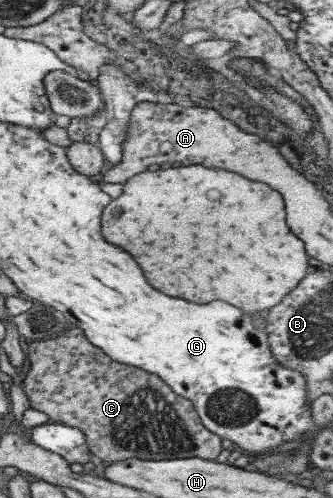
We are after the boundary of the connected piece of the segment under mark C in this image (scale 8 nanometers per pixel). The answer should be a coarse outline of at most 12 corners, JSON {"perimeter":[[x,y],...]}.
{"perimeter":[[79,327],[33,341],[30,407],[113,463],[215,460],[222,437]]}

